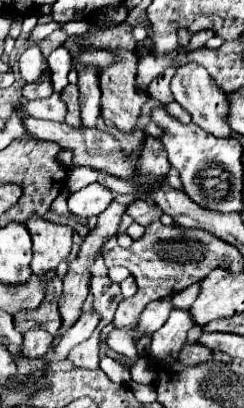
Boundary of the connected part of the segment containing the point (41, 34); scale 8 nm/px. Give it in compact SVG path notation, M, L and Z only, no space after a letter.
M54 21L48 23L48 24L44 24L44 25L37 25L33 31L31 32L30 36L34 39L34 40L41 40L45 37L47 37L49 34L52 33L52 31L56 30L57 27L59 27L59 25L57 25L57 23L55 23Z

